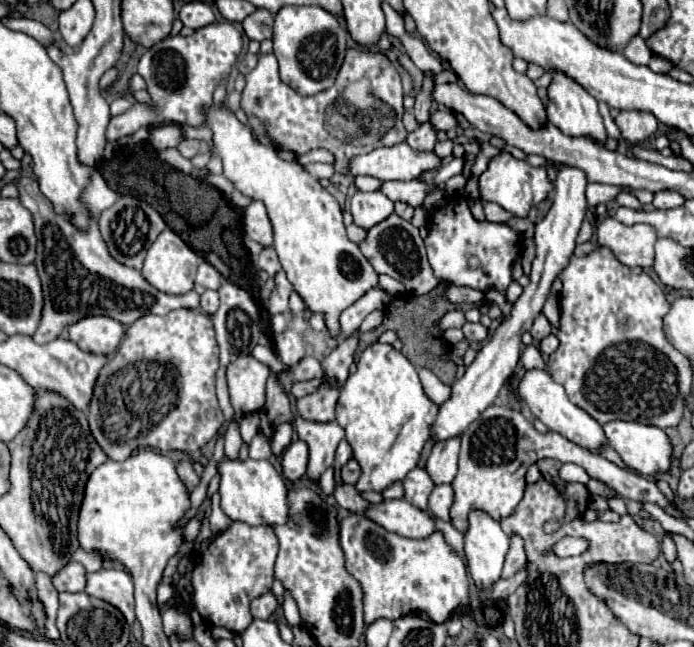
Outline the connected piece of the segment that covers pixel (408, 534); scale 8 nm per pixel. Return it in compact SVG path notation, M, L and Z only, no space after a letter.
M383 500L381 504L371 504L365 516L385 530L395 532L405 538L427 538L435 532L435 524L427 512L421 512L405 500Z

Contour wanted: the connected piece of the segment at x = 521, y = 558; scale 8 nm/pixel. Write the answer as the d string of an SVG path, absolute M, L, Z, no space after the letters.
M513 534L511 548L509 548L509 554L507 554L505 566L503 566L503 578L515 576L525 566L525 562L527 562L527 558L525 558L525 550L523 550L523 540L517 534Z

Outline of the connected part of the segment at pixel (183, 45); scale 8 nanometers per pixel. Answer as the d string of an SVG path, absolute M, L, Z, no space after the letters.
M229 22L209 24L205 28L199 28L191 36L169 36L167 40L149 48L141 56L137 72L143 76L151 100L147 104L137 102L127 112L113 116L107 128L107 140L119 140L121 136L133 134L143 126L149 128L163 122L175 122L193 128L205 126L205 112L213 102L213 90L223 78L229 78L231 68L241 54L241 48L243 38Z

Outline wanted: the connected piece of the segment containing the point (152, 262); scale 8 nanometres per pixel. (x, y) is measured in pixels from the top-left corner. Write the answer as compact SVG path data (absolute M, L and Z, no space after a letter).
M167 228L159 234L159 238L149 248L141 274L151 286L155 286L165 294L187 294L195 286L195 274L199 262L201 258L171 228Z

